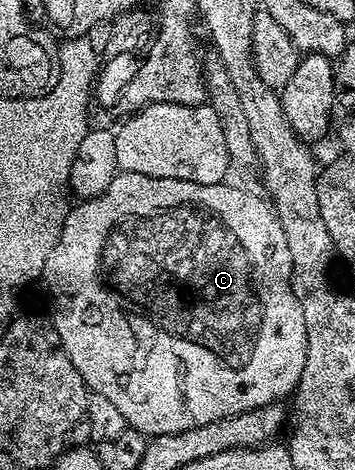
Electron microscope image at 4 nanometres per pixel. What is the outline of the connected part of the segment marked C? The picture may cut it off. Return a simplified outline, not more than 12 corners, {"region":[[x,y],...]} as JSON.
{"region":[[118,172],[43,282],[150,438],[284,402],[307,331],[264,196]]}

